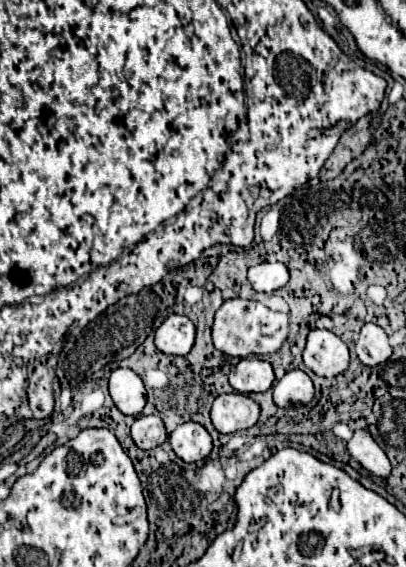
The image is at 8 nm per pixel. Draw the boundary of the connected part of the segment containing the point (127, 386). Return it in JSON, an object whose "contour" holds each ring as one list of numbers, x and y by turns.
{"contour":[[120,367,110,375,110,395,114,405,124,413,138,417,146,405,146,389,132,369]]}

